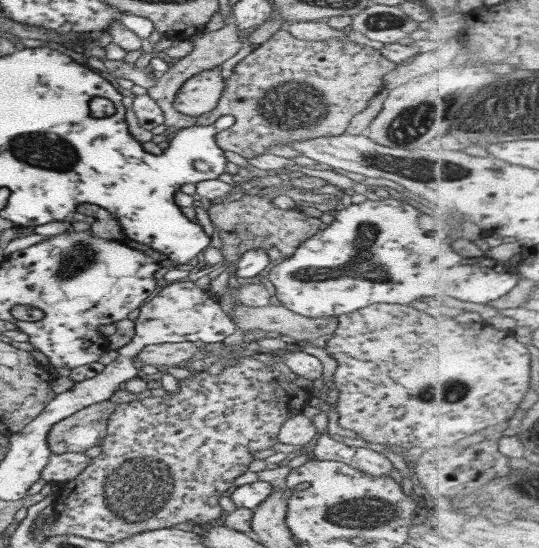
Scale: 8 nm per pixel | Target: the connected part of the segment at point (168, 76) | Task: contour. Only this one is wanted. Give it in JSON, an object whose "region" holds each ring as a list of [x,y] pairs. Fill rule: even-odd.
{"region":[[[228,21],[228,23],[224,24],[218,30],[210,32],[199,30],[198,32],[188,36],[188,39],[193,43],[192,50],[186,54],[186,56],[171,61],[166,72],[155,80],[152,87],[147,88],[146,94],[150,95],[150,98],[152,98],[155,104],[159,106],[159,109],[163,114],[163,124],[165,126],[174,126],[174,128],[178,130],[188,128],[195,124],[195,117],[180,114],[180,112],[172,106],[175,94],[178,92],[180,86],[182,86],[182,83],[187,78],[190,78],[190,76],[198,72],[202,72],[203,70],[210,70],[215,66],[219,66],[224,62],[224,60],[228,60],[228,58],[234,56],[234,54],[236,54],[236,52],[245,45],[245,34],[246,32],[244,30],[240,30],[236,26],[236,23]]]}

